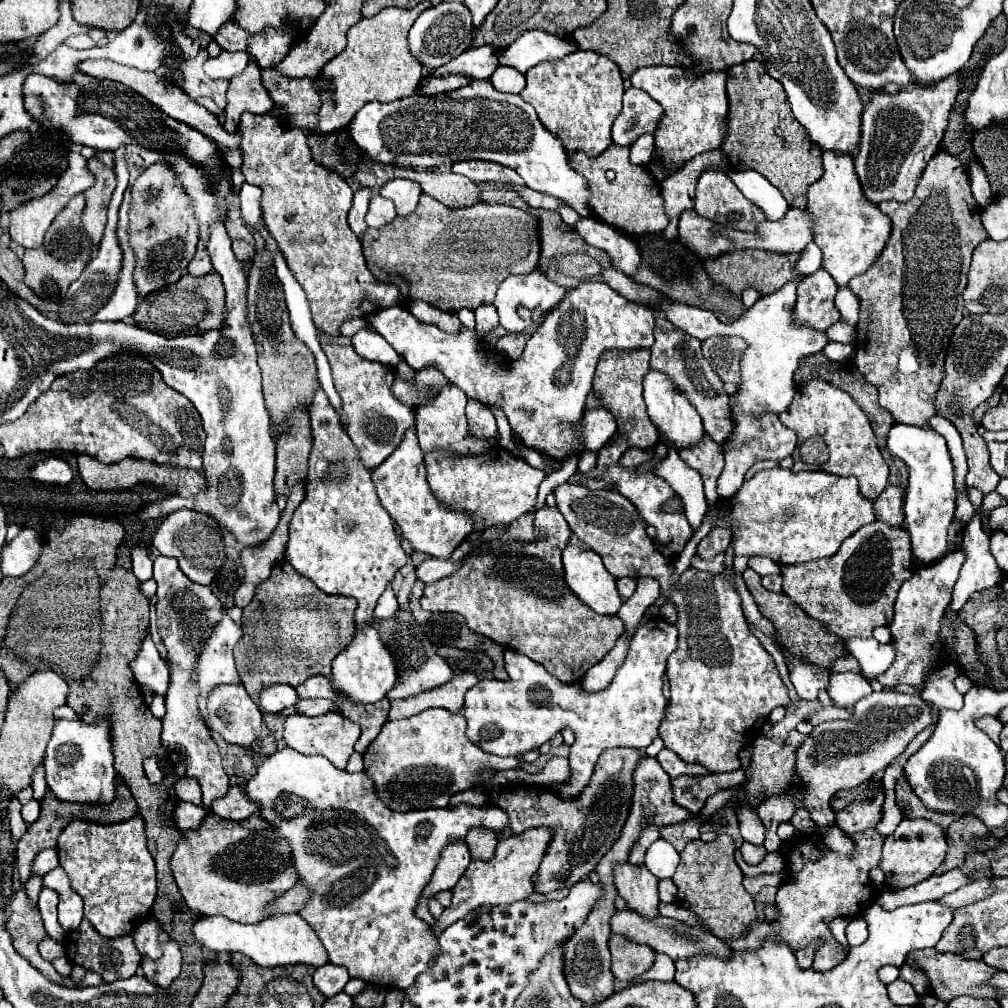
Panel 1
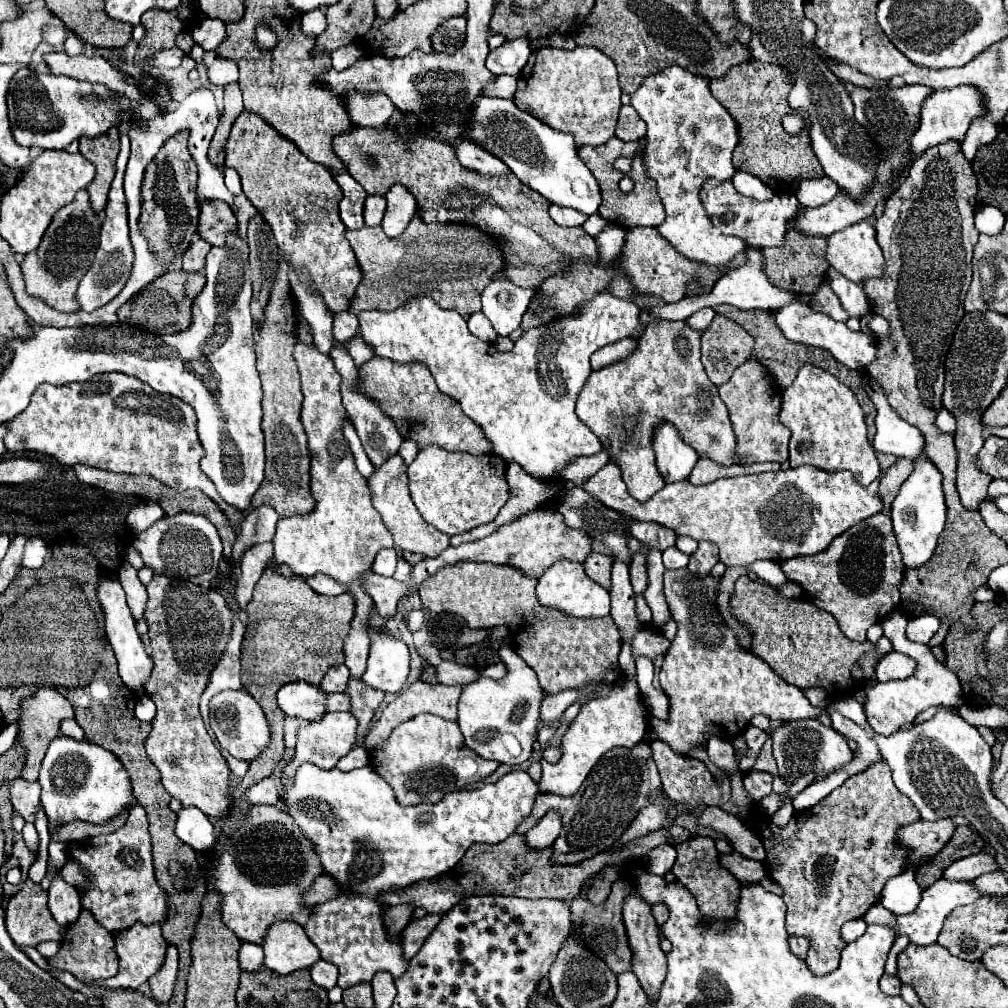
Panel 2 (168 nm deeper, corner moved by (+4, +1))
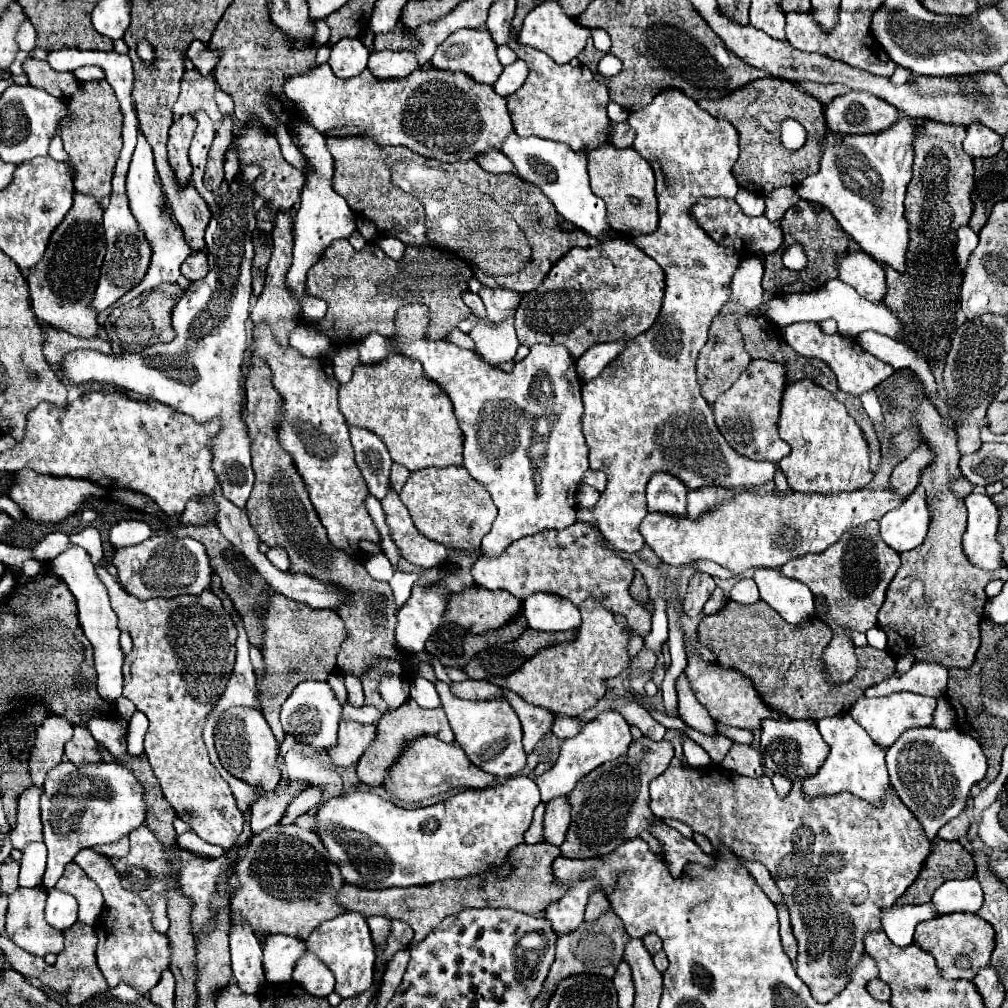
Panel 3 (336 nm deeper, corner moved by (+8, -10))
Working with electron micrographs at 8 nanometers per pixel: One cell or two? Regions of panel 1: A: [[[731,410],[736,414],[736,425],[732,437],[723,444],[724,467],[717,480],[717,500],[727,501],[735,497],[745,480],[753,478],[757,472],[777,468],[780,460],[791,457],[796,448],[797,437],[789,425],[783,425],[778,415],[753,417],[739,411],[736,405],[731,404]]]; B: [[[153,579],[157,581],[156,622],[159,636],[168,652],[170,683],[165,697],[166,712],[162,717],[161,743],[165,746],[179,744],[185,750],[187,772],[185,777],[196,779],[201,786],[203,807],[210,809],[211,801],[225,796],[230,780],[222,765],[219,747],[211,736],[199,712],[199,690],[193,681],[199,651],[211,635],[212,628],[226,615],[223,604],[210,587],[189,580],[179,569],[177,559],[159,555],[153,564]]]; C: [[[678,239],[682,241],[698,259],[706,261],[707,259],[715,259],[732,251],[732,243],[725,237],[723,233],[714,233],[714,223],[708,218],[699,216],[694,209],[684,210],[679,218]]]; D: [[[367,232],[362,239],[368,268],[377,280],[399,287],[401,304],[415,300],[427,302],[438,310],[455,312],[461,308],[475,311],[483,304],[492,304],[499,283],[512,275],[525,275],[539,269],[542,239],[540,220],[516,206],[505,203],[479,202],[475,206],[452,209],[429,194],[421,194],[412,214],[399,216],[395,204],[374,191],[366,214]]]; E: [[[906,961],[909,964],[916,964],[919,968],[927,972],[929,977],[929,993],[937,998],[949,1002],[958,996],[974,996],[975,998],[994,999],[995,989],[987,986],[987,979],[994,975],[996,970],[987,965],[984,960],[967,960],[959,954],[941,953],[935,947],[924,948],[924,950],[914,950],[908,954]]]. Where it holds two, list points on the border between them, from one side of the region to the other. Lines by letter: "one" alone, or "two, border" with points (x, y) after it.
A: two, border (778, 462), (774, 459), (758, 459), (745, 472), (745, 479)
B: one
C: one
D: two, border (398, 215), (391, 223), (385, 226), (368, 228)
E: one

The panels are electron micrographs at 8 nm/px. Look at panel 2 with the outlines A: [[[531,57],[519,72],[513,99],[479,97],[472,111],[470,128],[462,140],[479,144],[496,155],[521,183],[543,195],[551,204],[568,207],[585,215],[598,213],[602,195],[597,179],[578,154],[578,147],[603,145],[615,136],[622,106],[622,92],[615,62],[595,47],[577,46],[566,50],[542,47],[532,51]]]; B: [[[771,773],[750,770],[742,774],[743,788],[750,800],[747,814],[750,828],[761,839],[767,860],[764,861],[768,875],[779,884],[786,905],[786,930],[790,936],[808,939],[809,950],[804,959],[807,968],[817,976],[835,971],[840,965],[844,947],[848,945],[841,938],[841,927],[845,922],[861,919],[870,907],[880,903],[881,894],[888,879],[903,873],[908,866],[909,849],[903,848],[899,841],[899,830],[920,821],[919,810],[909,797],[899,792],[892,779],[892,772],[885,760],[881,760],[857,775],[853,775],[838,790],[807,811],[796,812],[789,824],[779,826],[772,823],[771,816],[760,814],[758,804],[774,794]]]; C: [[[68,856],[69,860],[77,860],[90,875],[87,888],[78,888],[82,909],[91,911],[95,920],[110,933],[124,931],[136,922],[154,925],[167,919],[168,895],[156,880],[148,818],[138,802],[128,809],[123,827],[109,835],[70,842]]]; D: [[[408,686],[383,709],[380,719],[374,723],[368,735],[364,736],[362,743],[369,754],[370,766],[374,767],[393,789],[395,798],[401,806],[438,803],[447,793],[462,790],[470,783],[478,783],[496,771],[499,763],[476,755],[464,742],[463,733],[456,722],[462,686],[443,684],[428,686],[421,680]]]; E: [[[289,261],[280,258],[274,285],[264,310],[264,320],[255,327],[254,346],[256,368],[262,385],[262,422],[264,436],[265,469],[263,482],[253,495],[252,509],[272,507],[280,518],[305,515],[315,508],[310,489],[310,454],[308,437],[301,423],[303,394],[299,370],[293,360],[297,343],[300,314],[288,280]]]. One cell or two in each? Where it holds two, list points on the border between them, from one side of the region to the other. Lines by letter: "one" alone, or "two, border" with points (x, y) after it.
A: two, border (513, 99), (519, 108), (548, 126), (568, 132), (577, 148)
B: one
C: one
D: two, border (455, 722), (431, 712), (422, 712), (404, 720), (386, 738), (381, 746), (369, 754)
E: one

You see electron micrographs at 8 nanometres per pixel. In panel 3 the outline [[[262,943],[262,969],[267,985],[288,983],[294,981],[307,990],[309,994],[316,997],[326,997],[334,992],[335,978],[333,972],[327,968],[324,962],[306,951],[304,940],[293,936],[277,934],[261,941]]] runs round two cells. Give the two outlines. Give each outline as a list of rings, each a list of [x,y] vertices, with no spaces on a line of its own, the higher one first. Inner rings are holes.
[[[277,934],[262,940],[261,943],[262,969],[267,985],[273,987],[292,981],[296,962],[306,951],[304,940]]]
[[[305,951],[296,962],[292,981],[300,984],[309,994],[316,997],[329,996],[334,992],[336,983],[333,972],[324,962],[308,951]]]

